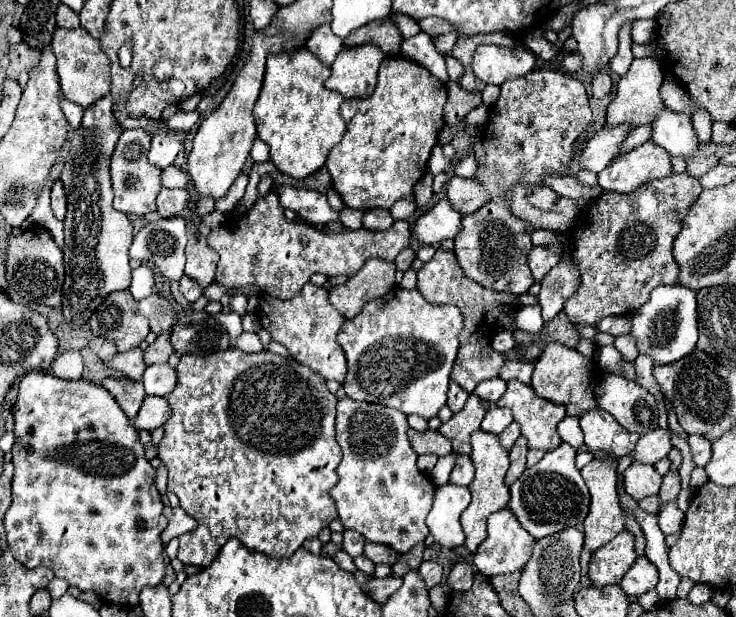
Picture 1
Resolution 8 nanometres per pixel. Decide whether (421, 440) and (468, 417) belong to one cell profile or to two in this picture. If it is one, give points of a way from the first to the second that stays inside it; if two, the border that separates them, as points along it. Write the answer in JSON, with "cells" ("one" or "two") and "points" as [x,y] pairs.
{"cells":"two","points":[[438,431],[442,435],[444,435],[444,437],[447,437],[450,440],[453,450]]}

